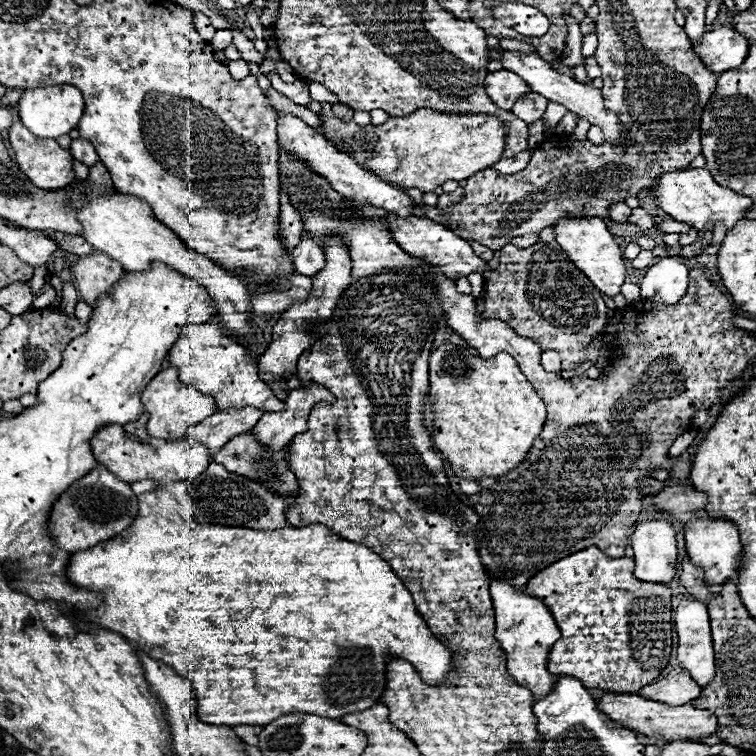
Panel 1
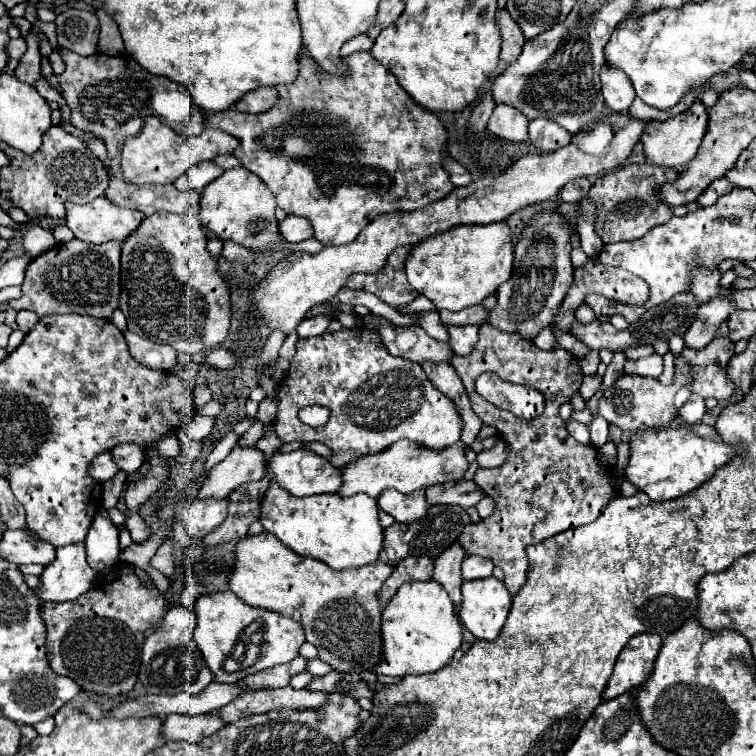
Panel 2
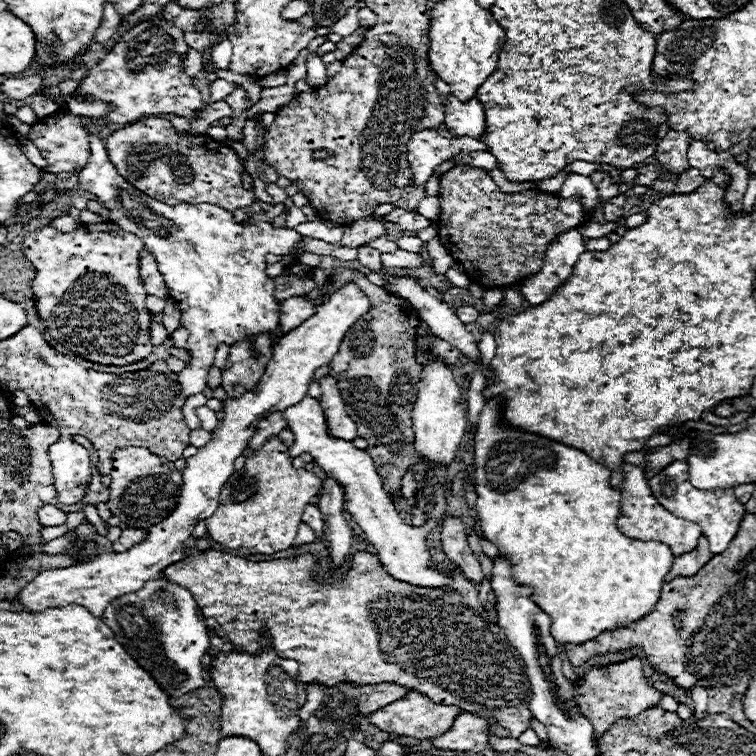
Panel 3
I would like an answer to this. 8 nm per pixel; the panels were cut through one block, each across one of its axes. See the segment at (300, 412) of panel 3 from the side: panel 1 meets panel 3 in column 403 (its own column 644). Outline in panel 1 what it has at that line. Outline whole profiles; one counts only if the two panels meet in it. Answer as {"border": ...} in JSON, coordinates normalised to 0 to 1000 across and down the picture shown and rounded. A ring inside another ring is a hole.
{"border":[[[884,688],[847,690],[833,712],[841,741],[841,765],[878,770],[894,765],[894,704]]]}

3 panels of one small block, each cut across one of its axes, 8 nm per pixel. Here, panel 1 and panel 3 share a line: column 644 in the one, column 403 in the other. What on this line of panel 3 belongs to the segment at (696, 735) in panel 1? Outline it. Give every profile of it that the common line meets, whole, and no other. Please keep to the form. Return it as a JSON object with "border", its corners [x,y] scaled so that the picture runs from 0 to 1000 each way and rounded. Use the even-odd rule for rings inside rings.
{"border":[[[542,913],[540,921],[534,921],[532,926],[524,926],[519,931],[503,937],[503,942],[495,942],[492,947],[487,947],[487,955],[492,960],[497,960],[500,966],[513,968],[513,971],[566,979],[566,976],[577,976],[577,974],[593,968],[608,942],[611,942],[608,937],[593,937],[587,931],[577,931],[577,929],[566,926],[561,918],[556,918],[550,913]]]}

